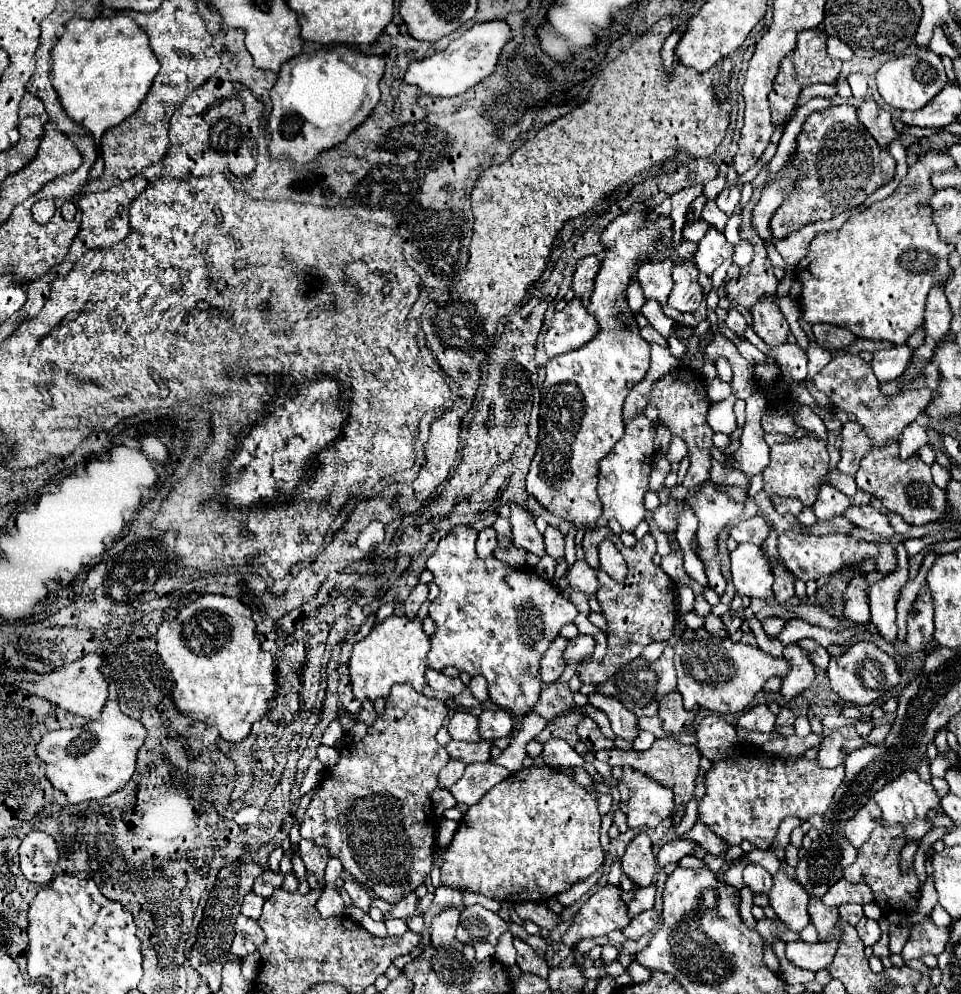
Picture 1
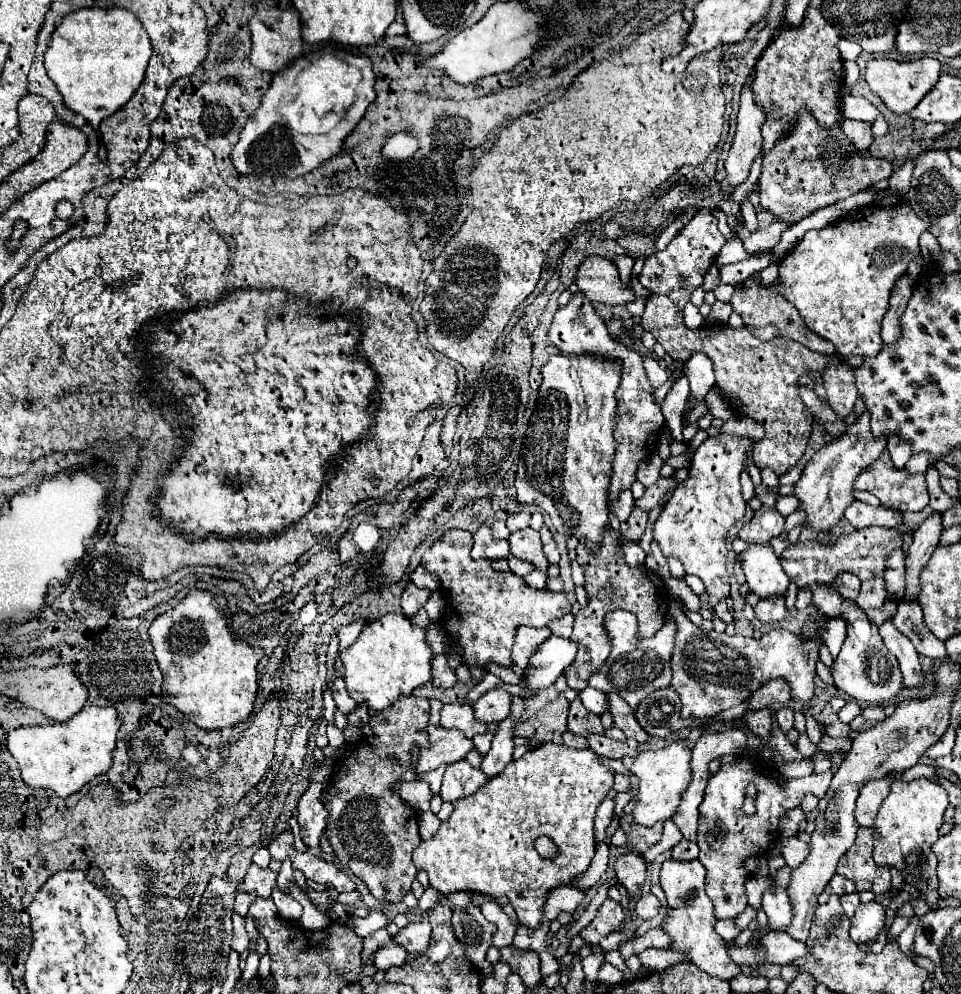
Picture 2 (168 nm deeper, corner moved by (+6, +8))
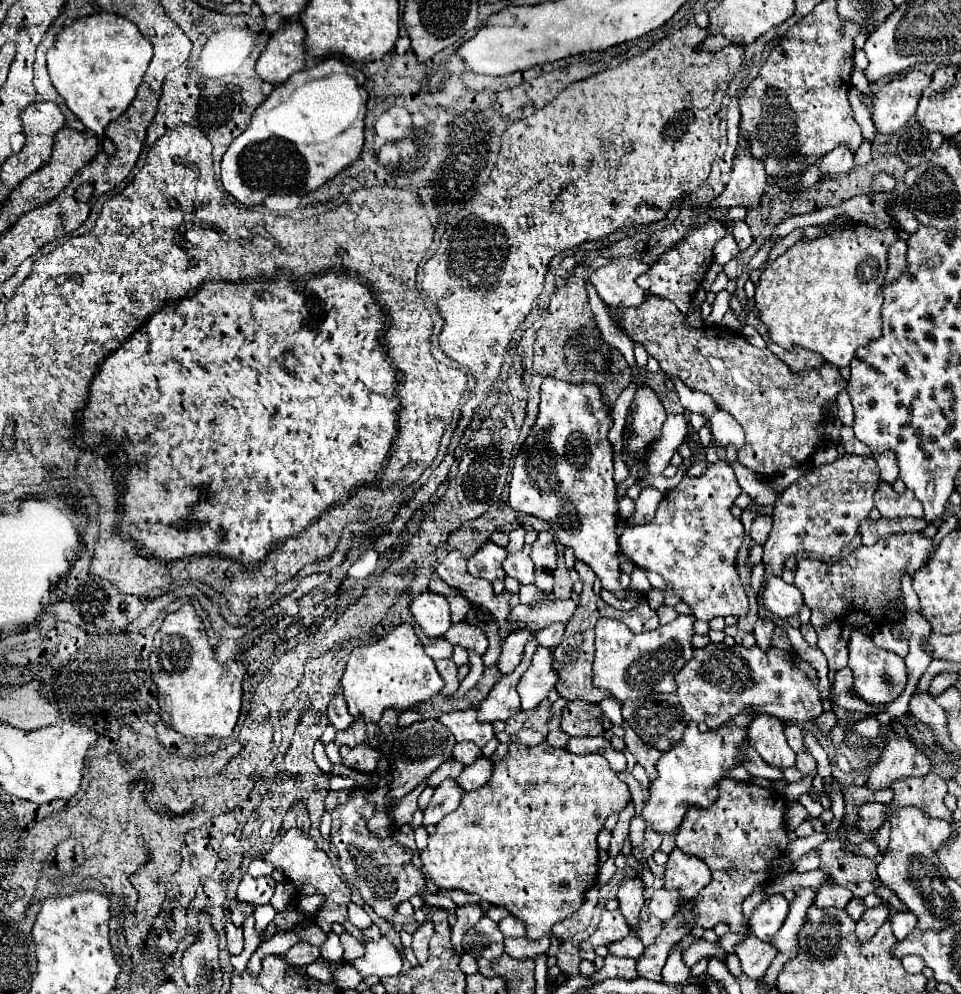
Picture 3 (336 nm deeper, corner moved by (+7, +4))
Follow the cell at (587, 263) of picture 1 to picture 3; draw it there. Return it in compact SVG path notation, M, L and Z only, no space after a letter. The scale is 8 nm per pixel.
M620 257L600 267L590 275L590 283L596 287L600 299L614 307L640 307L646 299L646 291L636 285L638 275L650 267L636 259Z

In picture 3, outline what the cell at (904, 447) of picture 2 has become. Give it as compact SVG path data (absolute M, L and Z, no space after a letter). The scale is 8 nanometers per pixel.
M892 451L878 455L876 463L878 463L878 469L880 469L880 481L894 485L894 481L898 479L898 467L896 467L896 457L892 455Z

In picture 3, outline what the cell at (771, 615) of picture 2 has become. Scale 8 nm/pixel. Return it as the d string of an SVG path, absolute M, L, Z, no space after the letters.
M758 619L754 627L754 637L756 637L756 647L762 651L768 651L772 647L772 635L774 635L776 625L770 619Z

